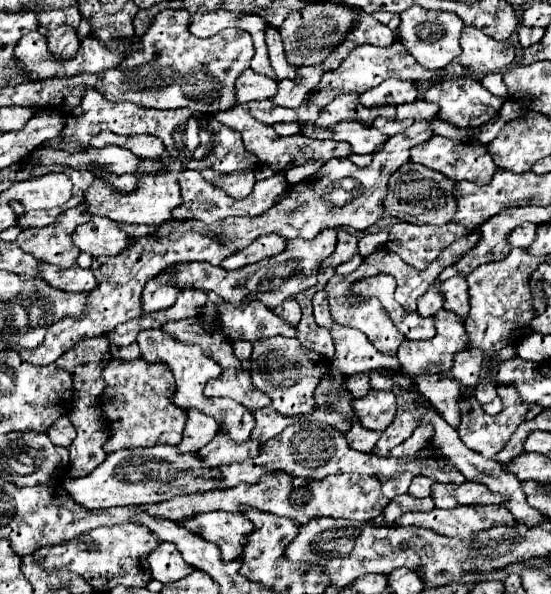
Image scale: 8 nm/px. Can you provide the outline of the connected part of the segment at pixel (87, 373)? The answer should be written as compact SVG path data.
M105 335L91 337L89 341L79 341L73 349L69 349L69 353L65 353L61 359L57 359L57 365L61 369L69 371L73 375L73 383L75 383L75 393L73 393L75 399L73 399L73 409L69 413L69 419L71 419L73 427L77 429L77 439L69 447L71 469L73 469L69 473L71 477L87 477L107 457L103 453L103 445L109 439L109 429L107 429L107 421L105 421L105 415L101 413L101 405L99 405L99 395L105 389L105 381L101 381L101 369L107 363L109 363L109 339Z

